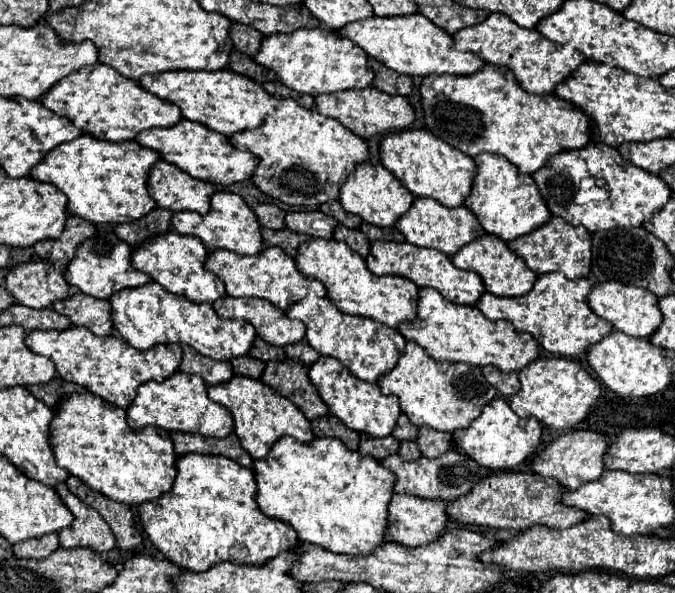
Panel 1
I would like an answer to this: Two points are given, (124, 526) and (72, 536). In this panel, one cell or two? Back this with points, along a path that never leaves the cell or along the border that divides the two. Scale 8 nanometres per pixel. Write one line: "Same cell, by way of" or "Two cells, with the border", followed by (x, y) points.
Two cells, with the border (65, 483), (68, 490), (74, 496), (77, 496), (84, 504), (97, 510), (104, 517), (104, 520), (106, 520), (114, 533), (116, 550)

